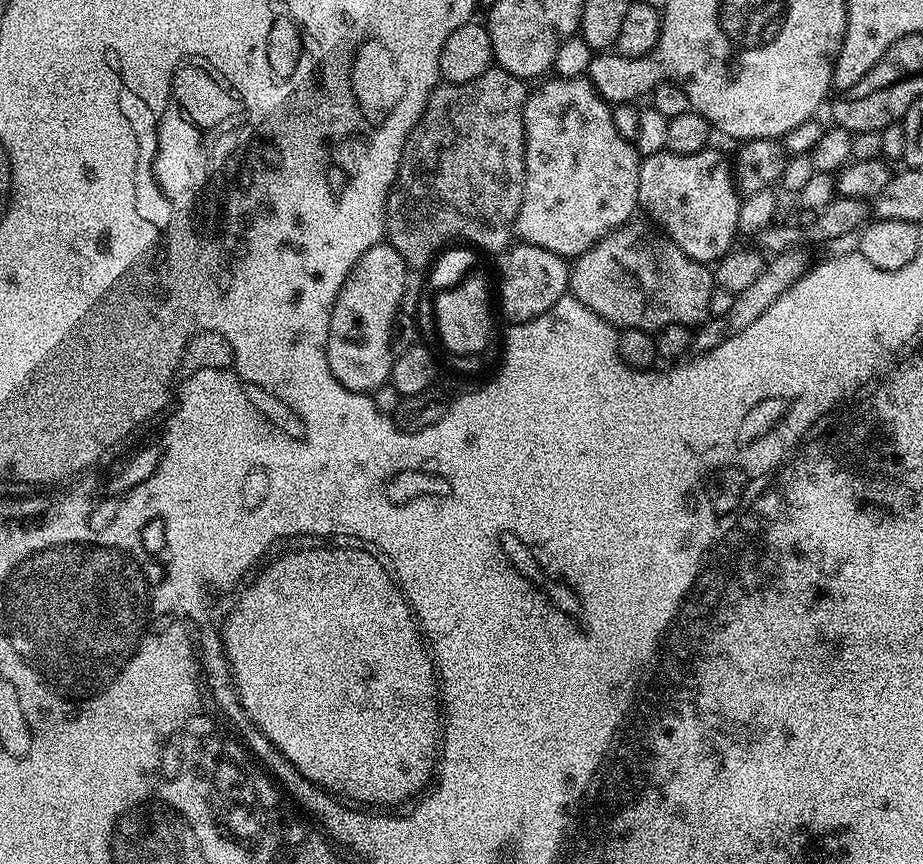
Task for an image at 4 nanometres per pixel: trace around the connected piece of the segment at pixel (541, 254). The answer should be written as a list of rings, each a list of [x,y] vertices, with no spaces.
[[[520,242],[509,247],[504,258],[504,269],[500,272],[500,292],[498,288],[498,308],[504,311],[508,322],[521,324],[546,314],[546,310],[550,310],[550,306],[554,306],[554,302],[558,302],[558,298],[569,291],[570,264],[565,257],[550,250],[542,250],[542,246]]]

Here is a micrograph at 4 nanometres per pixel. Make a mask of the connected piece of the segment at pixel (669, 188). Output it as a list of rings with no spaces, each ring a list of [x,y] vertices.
[[[709,146],[694,154],[678,154],[665,150],[653,156],[643,157],[638,170],[638,198],[639,207],[648,211],[647,219],[663,235],[673,240],[687,256],[700,264],[711,265],[732,251],[732,239],[737,239],[738,236],[736,227],[742,196],[736,187],[734,168],[729,157],[727,160],[715,146]]]

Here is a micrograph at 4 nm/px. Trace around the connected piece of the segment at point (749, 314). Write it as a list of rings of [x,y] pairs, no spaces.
[[[799,247],[791,248],[789,252],[783,252],[777,256],[771,257],[765,263],[762,275],[747,290],[735,293],[731,303],[730,310],[724,314],[709,315],[703,324],[695,329],[691,351],[699,354],[709,352],[718,346],[722,346],[722,342],[727,342],[730,338],[735,338],[742,330],[746,330],[746,326],[750,326],[758,318],[762,318],[762,314],[766,314],[766,310],[770,310],[770,306],[774,306],[774,302],[778,302],[778,298],[782,294],[786,294],[786,290],[790,290],[795,284],[803,278],[804,273],[809,271],[808,256]]]

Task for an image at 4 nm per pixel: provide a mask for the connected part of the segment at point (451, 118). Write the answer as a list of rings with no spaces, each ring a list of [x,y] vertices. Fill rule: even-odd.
[[[493,66],[486,70],[486,74],[474,78],[474,82],[461,84],[441,82],[428,95],[428,105],[422,118],[406,138],[400,169],[396,181],[392,183],[392,190],[388,193],[388,202],[384,209],[384,231],[387,243],[392,244],[394,250],[398,250],[398,254],[402,254],[409,269],[416,270],[424,267],[427,269],[445,249],[457,242],[464,246],[471,246],[481,253],[500,251],[503,253],[513,243],[518,210],[522,206],[524,197],[524,107],[528,101],[529,91],[529,85],[525,81],[518,79],[504,68]]]

